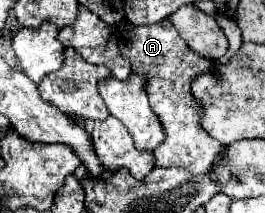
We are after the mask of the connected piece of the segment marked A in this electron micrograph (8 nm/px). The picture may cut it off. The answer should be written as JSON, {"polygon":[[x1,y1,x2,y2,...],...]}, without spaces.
{"polygon":[[168,18,150,24,150,26,134,26,128,34,124,34,122,42,122,56,132,64,134,74,144,74,148,78,148,98,152,110,158,114,166,140,162,146,154,150,156,166,172,168,172,166,188,166,192,174,204,174,212,168,216,158,222,154,224,146,214,140,204,128,200,126,202,108,196,104,190,84,200,74,210,74,216,68,212,58,196,54,176,32,176,28,168,22]]}

